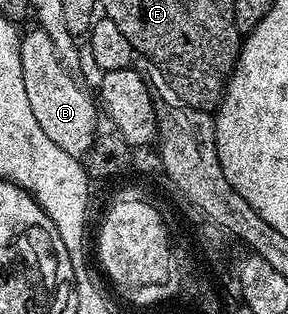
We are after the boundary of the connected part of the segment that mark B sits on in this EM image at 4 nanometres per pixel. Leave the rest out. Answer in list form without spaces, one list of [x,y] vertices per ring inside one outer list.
[[[41,29],[33,30],[21,36],[20,45],[20,69],[24,73],[24,93],[28,93],[28,105],[32,105],[36,121],[40,121],[40,129],[48,133],[48,141],[60,145],[64,153],[75,157],[85,156],[99,130],[94,103],[85,95],[87,92],[80,86],[79,80],[66,71],[58,60],[52,37]]]

